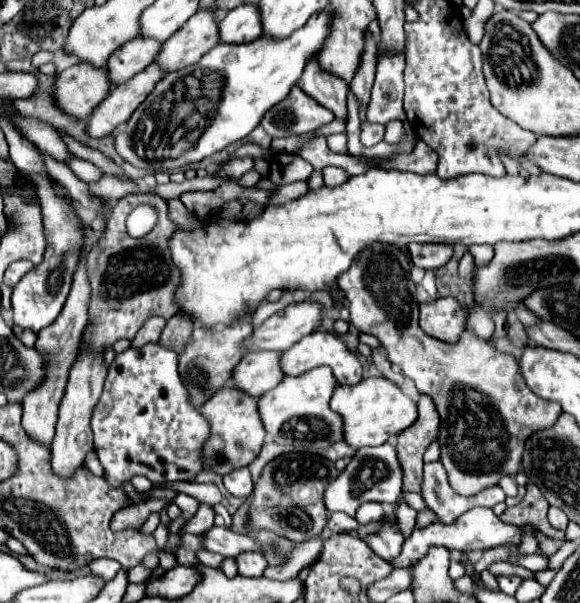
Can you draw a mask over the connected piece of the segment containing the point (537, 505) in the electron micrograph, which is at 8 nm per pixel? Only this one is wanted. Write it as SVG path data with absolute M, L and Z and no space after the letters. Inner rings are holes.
M527 483L525 489L527 489L527 493L525 493L523 501L517 503L515 507L507 507L505 513L500 516L500 518L502 517L501 520L519 527L532 524L549 537L564 539L564 531L555 529L547 523L547 509L549 509L549 503L547 503L545 497L541 495L541 491L539 491L535 485L531 485L531 483ZM507 517L511 518L509 518L509 522L507 522Z

